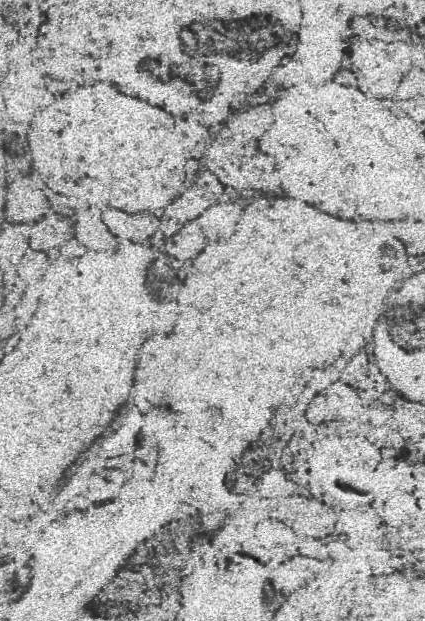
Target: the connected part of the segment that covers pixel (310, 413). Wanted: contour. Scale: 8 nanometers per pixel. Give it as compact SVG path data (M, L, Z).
M318 395L318 397L312 401L310 409L306 411L306 417L308 417L308 421L310 421L310 423L314 423L314 425L316 425L316 423L324 423L324 421L328 419L324 395Z

